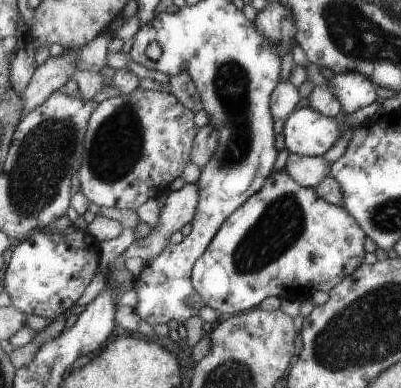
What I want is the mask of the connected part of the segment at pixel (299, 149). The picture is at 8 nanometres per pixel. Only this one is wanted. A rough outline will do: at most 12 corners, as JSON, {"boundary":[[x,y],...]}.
{"boundary":[[302,103],[281,134],[289,153],[322,157],[339,128]]}

